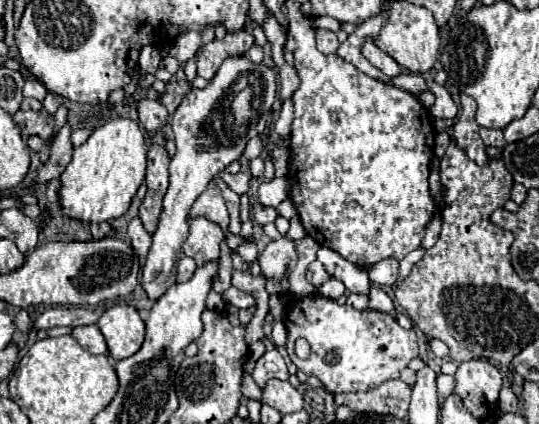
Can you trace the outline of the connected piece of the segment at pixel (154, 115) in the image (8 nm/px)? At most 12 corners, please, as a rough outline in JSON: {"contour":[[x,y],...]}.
{"contour":[[158,100],[136,102],[140,124],[156,132],[168,118]]}

